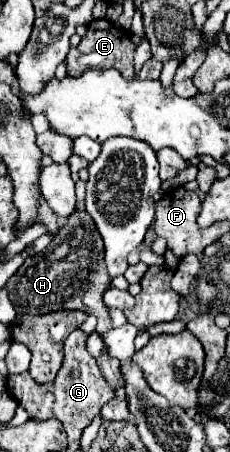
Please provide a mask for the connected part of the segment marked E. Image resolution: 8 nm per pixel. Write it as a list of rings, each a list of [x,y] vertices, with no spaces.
[[[93,20],[91,26],[87,26],[87,34],[81,38],[81,44],[71,48],[67,54],[67,60],[65,60],[67,74],[81,76],[83,72],[93,70],[93,68],[115,68],[125,78],[131,78],[133,76],[133,54],[135,54],[135,46],[125,30],[117,28],[109,20]]]

